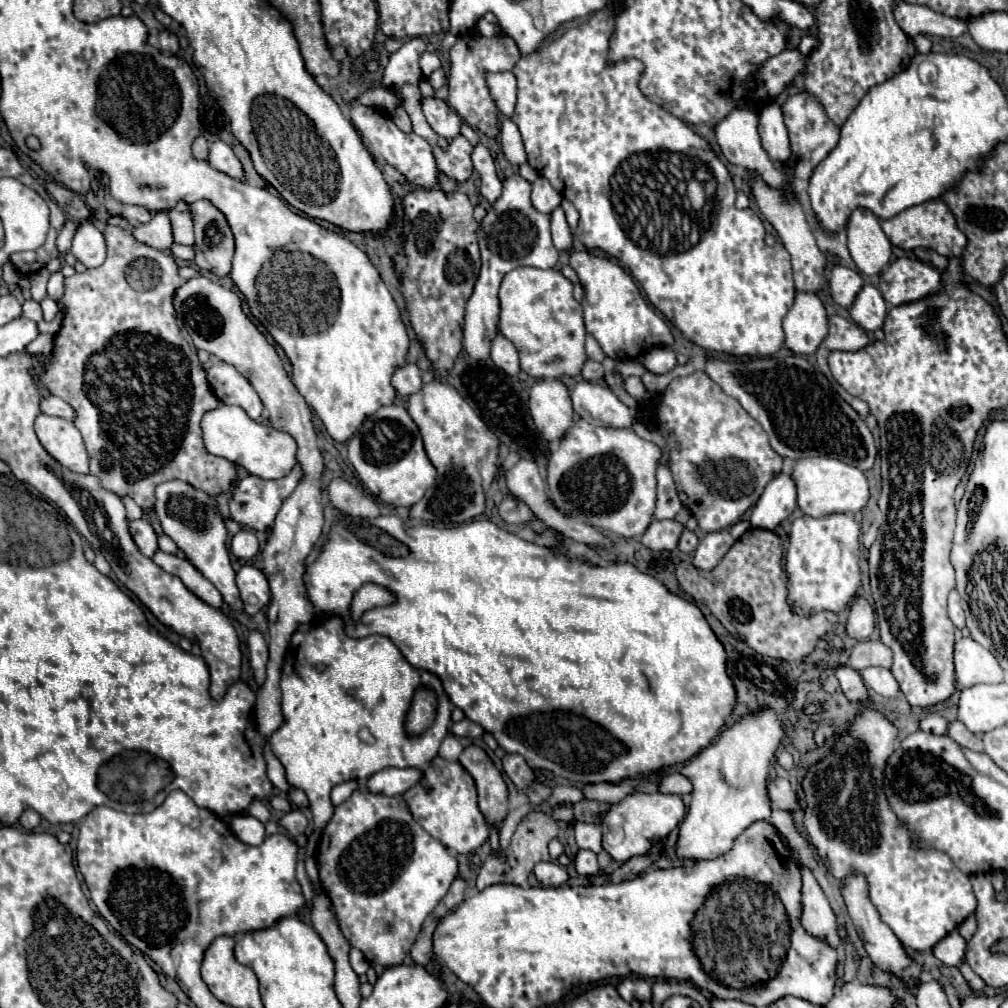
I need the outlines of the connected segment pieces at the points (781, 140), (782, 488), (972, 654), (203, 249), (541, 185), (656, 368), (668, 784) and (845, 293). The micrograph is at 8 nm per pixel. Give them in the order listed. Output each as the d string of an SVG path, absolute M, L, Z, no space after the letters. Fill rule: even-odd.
M776 102L762 108L758 132L760 132L760 138L762 138L762 146L770 154L770 158L774 162L780 162L780 164L786 166L790 156L792 156L792 150L790 150L784 120L782 120L782 110Z
M790 474L776 476L756 502L750 524L752 528L764 528L774 530L780 522L790 518L790 514L796 508L796 486Z
M960 638L954 646L956 682L960 688L974 684L998 684L1004 680L1004 670L992 652L982 648L972 638Z
M208 200L190 204L190 214L196 232L194 248L206 258L206 262L210 264L210 272L214 272L218 278L228 276L232 270L234 238L224 214Z
M538 176L536 182L532 184L532 204L538 212L542 214L550 214L554 208L560 206L562 196L552 188L552 184L548 180L544 180L544 176Z
M652 348L648 354L644 354L642 364L650 372L666 374L676 366L676 354L672 348Z
M672 772L668 776L664 776L660 780L660 792L670 792L670 794L688 794L692 792L692 784L686 776L678 774L678 772Z
M834 266L832 272L828 274L830 296L838 306L844 306L844 308L850 308L850 304L854 302L854 296L862 288L862 284L864 284L864 280L860 278L860 274L854 270L848 270L844 266Z

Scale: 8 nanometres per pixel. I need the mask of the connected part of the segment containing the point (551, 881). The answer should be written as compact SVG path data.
M540 862L534 866L534 874L542 886L562 886L568 882L568 872L552 862Z

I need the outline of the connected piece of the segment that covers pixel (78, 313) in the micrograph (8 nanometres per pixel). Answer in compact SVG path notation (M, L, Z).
M108 224L106 230L104 230L104 238L106 238L106 246L108 246L108 256L106 256L104 264L98 266L98 268L86 270L82 274L74 274L74 276L64 280L64 296L60 300L60 306L62 306L62 312L64 312L62 326L60 326L58 334L54 336L52 358L46 362L46 366L40 374L40 380L50 394L66 400L74 408L74 414L76 414L74 426L82 432L82 440L84 440L84 446L86 446L86 452L88 452L88 458L90 458L90 474L100 480L104 490L114 492L120 498L130 496L144 510L154 510L154 504L156 504L154 490L156 490L158 484L168 482L168 480L182 480L182 482L206 492L212 498L222 494L222 492L228 492L236 482L236 464L226 460L226 458L210 454L204 446L202 428L200 428L202 416L206 412L214 410L218 406L218 400L216 400L214 392L208 388L206 372L204 372L204 368L198 360L196 350L182 338L182 334L176 326L176 312L174 312L174 306L172 306L172 296L182 286L182 278L178 276L178 264L168 252L160 252L156 248L140 244L130 232L124 232L116 226Z

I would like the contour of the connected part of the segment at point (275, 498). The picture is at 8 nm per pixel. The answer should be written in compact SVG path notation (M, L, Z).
M298 468L280 480L262 480L258 476L242 478L230 500L230 514L242 528L266 530L272 526L282 502L294 492Z

